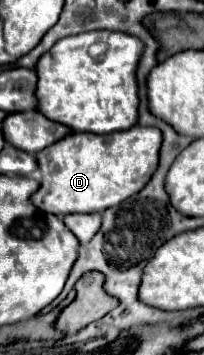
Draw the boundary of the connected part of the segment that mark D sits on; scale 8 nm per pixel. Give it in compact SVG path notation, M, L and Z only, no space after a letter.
M134 126L130 130L104 134L104 136L72 132L36 154L42 182L30 200L40 212L54 214L58 218L62 218L66 214L102 212L102 210L126 200L128 196L136 194L138 190L142 190L142 186L146 186L146 182L154 174L154 166L158 166L158 146L160 146L158 130L142 128L142 126Z

